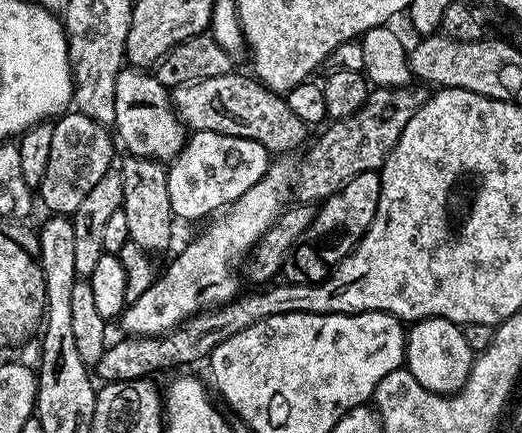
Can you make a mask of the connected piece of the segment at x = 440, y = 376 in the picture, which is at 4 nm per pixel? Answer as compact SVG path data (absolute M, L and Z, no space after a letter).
M418 320L407 329L408 347L406 349L406 367L422 386L431 392L455 394L468 380L468 371L472 368L474 353L466 346L466 338L461 325L451 324L449 320Z

